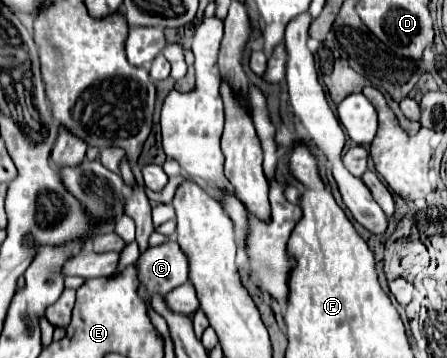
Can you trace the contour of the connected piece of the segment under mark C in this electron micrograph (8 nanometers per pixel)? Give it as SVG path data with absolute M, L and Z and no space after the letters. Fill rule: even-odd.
M169 241L149 247L137 261L137 273L141 279L139 295L147 303L151 291L169 293L189 281L189 259L175 241Z

